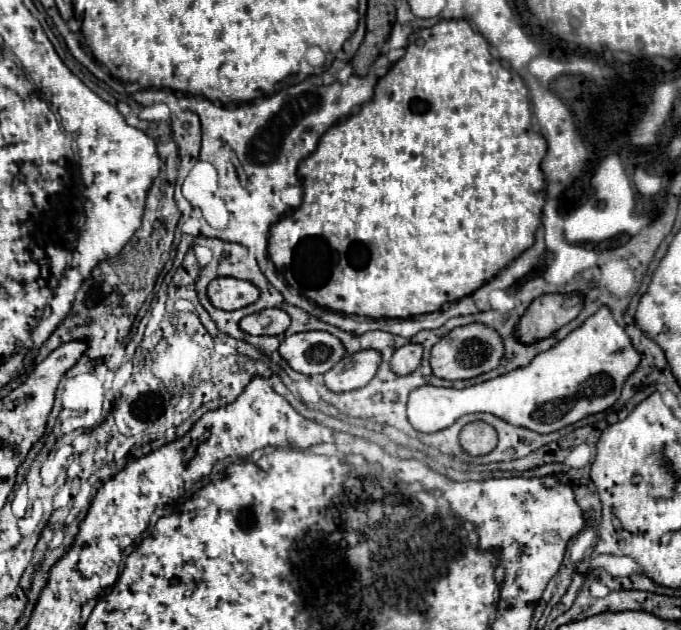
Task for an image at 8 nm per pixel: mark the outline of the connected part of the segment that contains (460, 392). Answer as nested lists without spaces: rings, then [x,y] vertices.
[[[601,307],[553,349],[539,353],[527,367],[465,389],[423,385],[411,391],[407,417],[413,429],[421,433],[447,429],[467,413],[491,413],[535,433],[553,433],[587,415],[609,409],[619,399],[623,383],[637,369],[639,359],[639,353],[633,349],[627,333],[615,323],[611,311]]]

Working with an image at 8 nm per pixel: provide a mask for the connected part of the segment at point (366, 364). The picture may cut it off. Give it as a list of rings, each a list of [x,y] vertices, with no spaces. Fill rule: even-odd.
[[[373,349],[345,355],[335,367],[331,367],[323,375],[325,387],[333,393],[359,389],[361,385],[367,385],[373,379],[373,375],[377,373],[379,361],[381,361],[381,355]]]

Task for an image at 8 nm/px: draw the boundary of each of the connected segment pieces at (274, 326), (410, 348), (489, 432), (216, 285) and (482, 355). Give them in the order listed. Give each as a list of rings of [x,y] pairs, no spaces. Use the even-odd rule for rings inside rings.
[[[263,309],[239,321],[241,331],[245,331],[247,335],[283,335],[289,325],[291,319],[281,309]]]
[[[407,343],[405,347],[397,349],[391,357],[391,371],[395,375],[409,375],[413,373],[413,369],[417,369],[417,365],[421,363],[421,355],[423,349],[417,343]]]
[[[475,421],[461,429],[459,443],[463,451],[471,457],[487,455],[497,447],[497,431],[483,421]]]
[[[217,277],[207,285],[207,297],[217,309],[233,311],[251,305],[259,297],[259,289],[235,277]]]
[[[473,323],[473,325],[457,327],[451,333],[447,333],[445,337],[441,337],[431,349],[429,363],[431,363],[435,377],[447,379],[447,381],[471,379],[471,377],[477,377],[481,373],[495,369],[503,357],[503,351],[505,351],[503,341],[501,341],[501,337],[497,337],[497,333],[493,333],[493,329]]]

